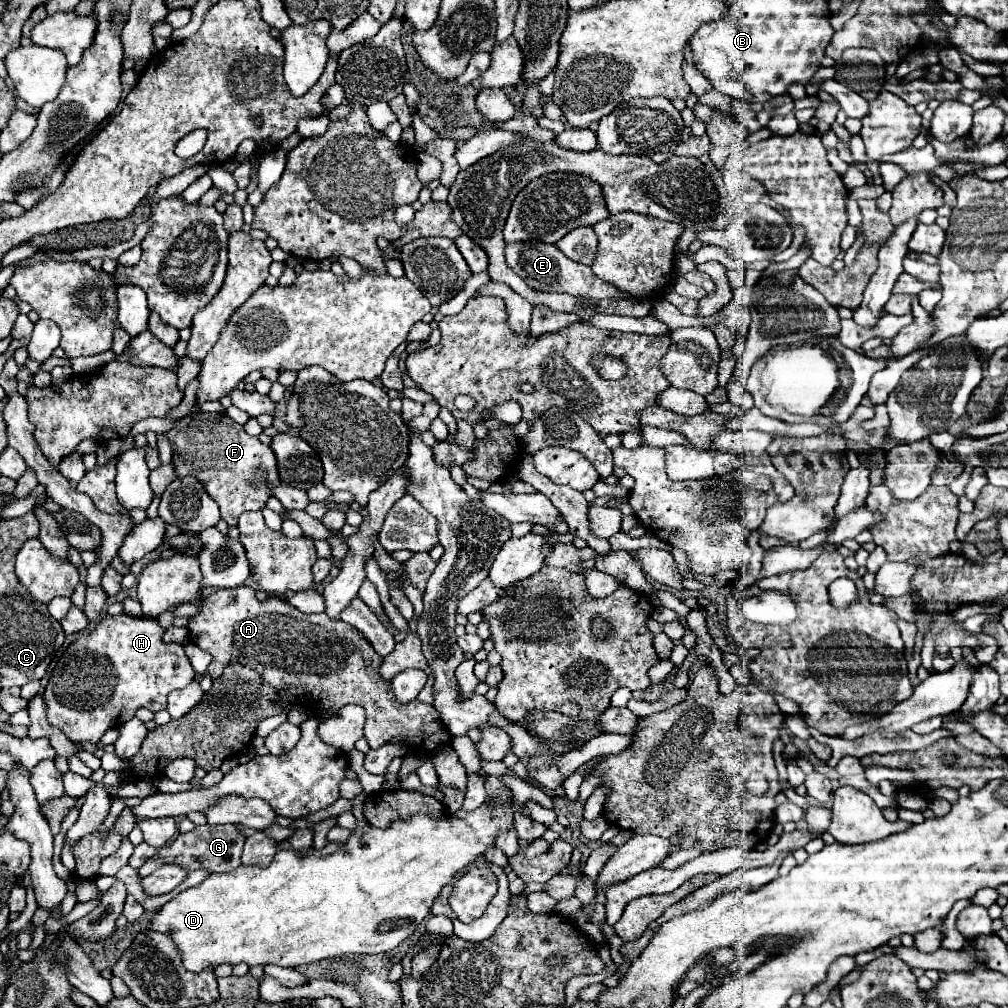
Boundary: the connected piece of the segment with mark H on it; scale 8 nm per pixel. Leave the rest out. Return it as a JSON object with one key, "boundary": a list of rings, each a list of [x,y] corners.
{"boundary":[[[103,615],[95,625],[79,633],[63,657],[59,659],[53,675],[43,691],[43,701],[47,705],[49,725],[61,729],[73,743],[99,743],[107,729],[117,729],[127,723],[139,707],[153,713],[167,707],[167,695],[175,689],[183,689],[195,679],[191,661],[187,659],[181,643],[165,643],[165,629],[153,617],[131,617],[131,615]]]}

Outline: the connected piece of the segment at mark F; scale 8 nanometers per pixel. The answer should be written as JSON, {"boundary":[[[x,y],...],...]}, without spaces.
{"boundary":[[[191,413],[177,421],[165,437],[173,449],[175,477],[197,477],[209,497],[219,505],[221,517],[229,527],[237,527],[237,519],[243,511],[263,509],[273,495],[273,485],[281,483],[273,449],[263,445],[257,437],[247,435],[245,429],[225,413]]]}

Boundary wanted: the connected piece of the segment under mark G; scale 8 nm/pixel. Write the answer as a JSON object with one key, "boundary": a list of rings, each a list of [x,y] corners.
{"boundary":[[[207,823],[203,827],[195,827],[193,831],[189,831],[185,835],[179,835],[177,839],[173,839],[173,843],[157,849],[155,857],[145,861],[145,865],[139,869],[139,877],[147,877],[157,867],[167,865],[167,863],[185,865],[187,871],[207,869],[209,873],[225,873],[225,871],[237,869],[241,865],[243,843],[245,843],[245,835],[237,829],[237,825],[209,825]]]}

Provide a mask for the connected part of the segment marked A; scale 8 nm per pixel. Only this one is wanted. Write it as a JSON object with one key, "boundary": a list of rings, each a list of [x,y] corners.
{"boundary":[[[241,585],[235,589],[219,589],[211,593],[203,603],[201,613],[191,619],[189,631],[195,643],[203,651],[211,653],[213,657],[213,673],[209,673],[211,679],[217,679],[231,661],[233,663],[239,661],[255,669],[261,675],[261,679],[267,681],[275,691],[281,691],[287,687],[301,687],[305,701],[311,705],[317,705],[319,709],[335,713],[347,703],[361,705],[367,711],[365,739],[369,741],[371,749],[381,747],[383,743],[391,741],[397,735],[405,735],[409,745],[413,745],[413,749],[421,749],[427,743],[427,752],[433,753],[435,749],[449,743],[451,739],[449,733],[441,725],[439,713],[431,705],[425,705],[421,701],[411,701],[411,703],[401,705],[399,701],[395,701],[391,685],[379,675],[379,665],[383,657],[375,653],[375,649],[363,637],[363,633],[351,629],[351,625],[347,625],[341,619],[331,621],[331,617],[327,617],[325,613],[319,613],[319,615],[301,613],[289,601],[281,597],[267,597],[265,601],[259,603],[259,599],[255,597],[255,591],[251,587]]]}

